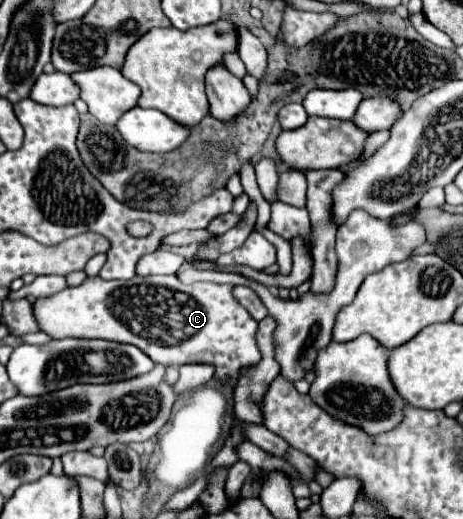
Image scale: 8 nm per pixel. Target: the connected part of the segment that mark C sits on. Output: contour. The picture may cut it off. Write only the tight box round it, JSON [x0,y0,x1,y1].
[35,274,261,388]

